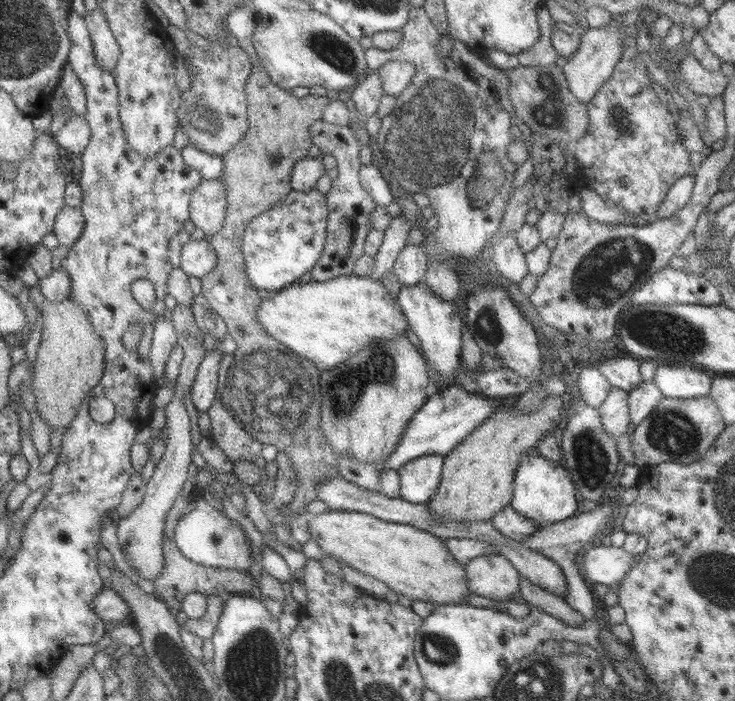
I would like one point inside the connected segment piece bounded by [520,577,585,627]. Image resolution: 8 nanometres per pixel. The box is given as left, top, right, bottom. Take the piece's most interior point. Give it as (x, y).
(531, 593)

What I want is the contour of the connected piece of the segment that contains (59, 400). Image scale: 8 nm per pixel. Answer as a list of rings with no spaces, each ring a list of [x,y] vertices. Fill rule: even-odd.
[[[68,298],[63,303],[51,303],[46,299],[42,310],[45,329],[38,360],[34,364],[36,410],[49,421],[53,431],[65,433],[93,390],[102,382],[107,368],[107,348],[93,327],[90,315],[73,299]]]

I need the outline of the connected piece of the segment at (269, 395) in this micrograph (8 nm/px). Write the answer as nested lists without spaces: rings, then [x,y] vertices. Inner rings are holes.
[[[257,54],[257,61],[255,61],[255,66],[253,70],[252,76],[249,78],[249,82],[247,85],[247,92],[248,92],[248,114],[250,117],[250,127],[247,131],[247,135],[245,135],[244,140],[241,140],[237,146],[233,147],[233,150],[229,151],[227,156],[225,157],[225,172],[224,172],[224,183],[227,189],[228,194],[228,202],[230,204],[227,218],[226,218],[226,227],[223,227],[219,233],[213,235],[211,237],[211,244],[213,248],[216,250],[218,254],[218,265],[213,269],[213,271],[209,272],[209,274],[202,278],[203,282],[203,295],[211,304],[211,307],[216,310],[216,312],[220,315],[220,319],[223,325],[226,327],[227,332],[232,336],[234,341],[237,343],[237,350],[233,353],[233,356],[236,361],[231,364],[230,368],[230,377],[227,379],[225,383],[224,391],[221,392],[220,396],[222,398],[222,402],[226,404],[227,408],[231,410],[233,416],[240,421],[245,428],[247,428],[247,432],[249,434],[253,434],[253,436],[259,441],[262,442],[263,445],[273,445],[276,447],[278,453],[286,453],[291,460],[293,468],[297,470],[297,474],[299,474],[299,489],[297,489],[297,495],[295,498],[290,502],[291,509],[289,509],[289,516],[295,516],[295,514],[301,514],[301,512],[305,512],[307,510],[307,506],[313,502],[313,500],[317,500],[317,496],[319,496],[319,486],[325,482],[325,480],[331,480],[331,478],[337,478],[339,476],[339,455],[335,450],[334,447],[330,444],[327,439],[325,439],[325,433],[323,429],[321,429],[321,404],[323,400],[322,394],[322,385],[321,385],[321,378],[322,372],[317,365],[303,356],[297,354],[293,350],[286,347],[285,344],[282,344],[279,340],[272,338],[263,325],[260,324],[259,318],[259,311],[261,307],[261,303],[264,302],[261,299],[261,296],[257,294],[256,285],[253,284],[251,280],[249,280],[248,274],[248,265],[246,264],[245,256],[244,256],[244,238],[245,238],[245,231],[249,226],[249,223],[253,222],[257,218],[257,215],[265,211],[269,211],[271,207],[276,206],[277,203],[281,203],[291,191],[293,191],[292,187],[292,174],[294,167],[297,163],[300,162],[301,159],[304,159],[309,154],[309,148],[313,148],[313,126],[321,119],[324,119],[325,109],[328,104],[331,102],[331,98],[329,96],[316,96],[316,95],[307,95],[306,97],[298,98],[297,96],[293,96],[291,91],[285,90],[281,88],[279,85],[275,84],[272,81],[272,77],[269,76],[268,69],[264,67],[264,64],[261,62],[261,57]]]

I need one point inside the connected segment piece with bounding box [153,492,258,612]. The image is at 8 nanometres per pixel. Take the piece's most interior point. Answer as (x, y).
(182, 576)

